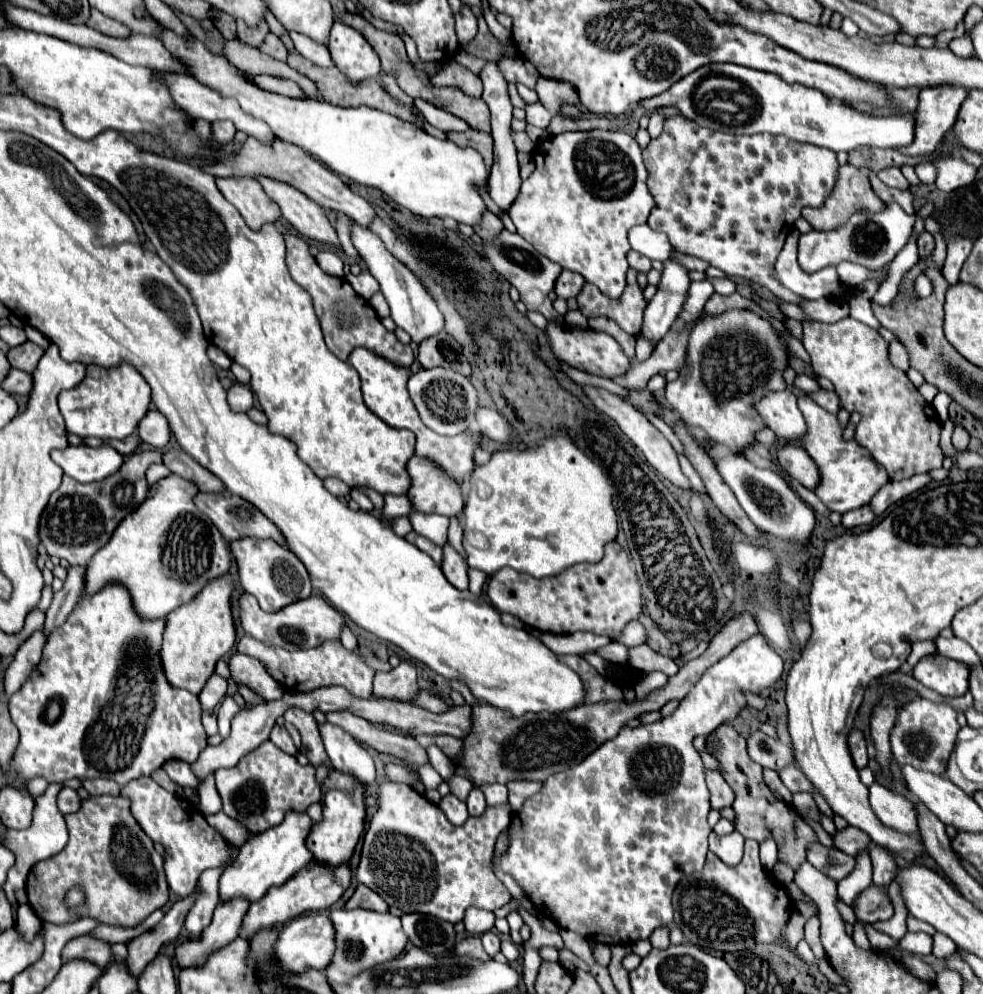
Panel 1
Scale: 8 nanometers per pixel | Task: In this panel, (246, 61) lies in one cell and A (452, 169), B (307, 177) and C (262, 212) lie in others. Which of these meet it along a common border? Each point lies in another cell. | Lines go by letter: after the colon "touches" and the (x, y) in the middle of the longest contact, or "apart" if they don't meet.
A: touches (232, 64)
B: apart
C: apart

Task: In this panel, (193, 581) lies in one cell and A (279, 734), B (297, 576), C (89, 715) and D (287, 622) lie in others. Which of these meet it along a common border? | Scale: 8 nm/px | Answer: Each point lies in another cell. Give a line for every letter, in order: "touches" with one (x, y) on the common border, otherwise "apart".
A: apart
B: touches (230, 553)
C: touches (130, 599)
D: apart

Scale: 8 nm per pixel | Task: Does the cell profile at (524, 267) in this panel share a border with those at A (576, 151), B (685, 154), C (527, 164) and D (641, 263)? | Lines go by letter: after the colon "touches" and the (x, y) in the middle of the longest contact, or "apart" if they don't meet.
A: touches (538, 250)
B: apart
C: apart
D: apart

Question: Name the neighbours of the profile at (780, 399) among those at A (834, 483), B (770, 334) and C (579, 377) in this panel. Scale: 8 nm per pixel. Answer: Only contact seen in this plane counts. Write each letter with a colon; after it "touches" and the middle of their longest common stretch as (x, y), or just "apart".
A: touches (801, 413)
B: touches (762, 398)
C: apart

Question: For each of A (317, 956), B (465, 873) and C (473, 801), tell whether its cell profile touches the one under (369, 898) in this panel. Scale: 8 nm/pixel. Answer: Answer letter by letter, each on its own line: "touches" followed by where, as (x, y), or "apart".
A: apart
B: touches (375, 892)
C: apart

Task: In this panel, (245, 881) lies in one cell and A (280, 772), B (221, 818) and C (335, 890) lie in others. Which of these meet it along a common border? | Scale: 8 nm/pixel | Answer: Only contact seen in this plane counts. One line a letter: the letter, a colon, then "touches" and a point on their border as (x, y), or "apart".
A: touches (280, 822)
B: touches (248, 840)
C: touches (283, 884)

